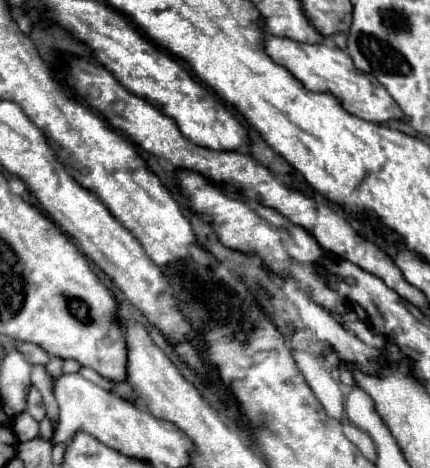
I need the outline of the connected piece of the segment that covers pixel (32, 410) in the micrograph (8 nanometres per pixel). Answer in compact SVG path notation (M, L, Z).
M30 387L28 391L28 399L26 399L26 413L30 413L36 421L40 421L46 415L46 409L42 405L42 397L38 393L36 387Z

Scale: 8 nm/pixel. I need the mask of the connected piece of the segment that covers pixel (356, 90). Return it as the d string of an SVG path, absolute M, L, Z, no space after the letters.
M266 37L266 53L278 63L284 65L294 77L298 77L306 89L310 91L328 91L336 95L344 109L364 121L372 123L386 123L390 119L400 119L406 121L406 115L402 115L402 109L394 99L390 99L390 93L372 77L366 75L364 71L358 71L354 67L354 61L350 55L342 49L330 47L330 45L320 45L320 43L298 43L292 39L280 39L280 37Z

